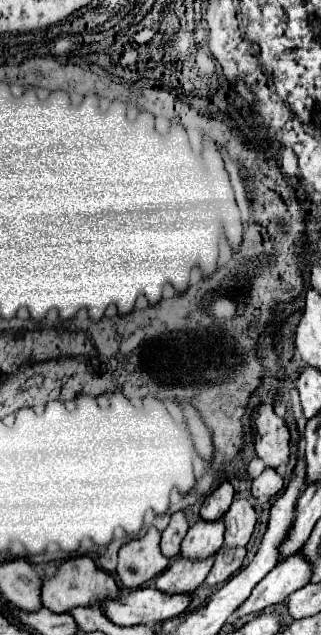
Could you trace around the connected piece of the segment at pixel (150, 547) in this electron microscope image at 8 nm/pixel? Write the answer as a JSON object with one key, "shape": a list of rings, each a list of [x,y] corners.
{"shape":[[[150,527],[140,539],[134,539],[120,547],[118,553],[118,577],[128,589],[142,587],[146,581],[154,579],[168,567],[168,559],[160,553],[160,531]]]}

